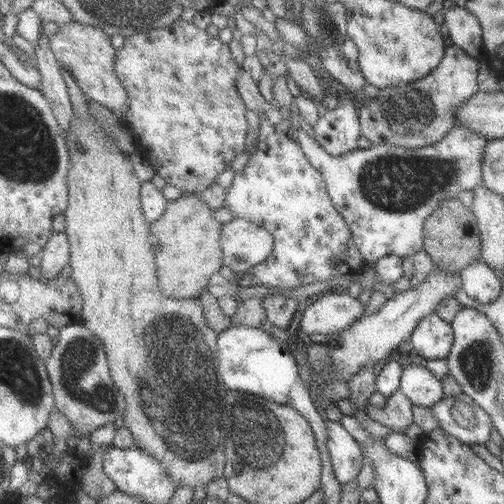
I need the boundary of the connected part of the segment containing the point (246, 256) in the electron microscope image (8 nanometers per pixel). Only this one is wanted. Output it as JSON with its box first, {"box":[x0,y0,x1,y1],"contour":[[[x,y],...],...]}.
{"box":[221,217,275,272],"contour":[[[237,217],[224,226],[221,233],[224,266],[233,272],[247,272],[271,257],[275,238],[267,228]]]}

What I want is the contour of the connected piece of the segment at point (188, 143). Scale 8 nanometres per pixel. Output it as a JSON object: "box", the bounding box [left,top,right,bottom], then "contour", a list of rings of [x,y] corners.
{"box":[116,19,249,194],"contour":[[[181,19],[166,28],[126,38],[125,44],[116,53],[117,74],[131,98],[123,120],[136,134],[144,160],[167,180],[167,184],[183,189],[185,194],[200,194],[215,184],[219,175],[231,167],[237,155],[249,147],[249,109],[237,89],[237,78],[242,68],[233,56],[229,44],[223,44],[197,24]]]}

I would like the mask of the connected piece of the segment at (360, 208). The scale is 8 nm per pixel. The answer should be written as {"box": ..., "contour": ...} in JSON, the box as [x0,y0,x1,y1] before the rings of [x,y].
{"box":[297,127,491,264],"contour":[[[464,127],[453,128],[444,139],[423,148],[408,149],[381,144],[370,146],[368,149],[357,148],[341,157],[333,156],[329,151],[325,151],[317,138],[309,136],[305,130],[298,130],[297,136],[301,148],[304,148],[313,166],[324,173],[329,196],[335,208],[347,220],[357,247],[368,263],[376,264],[390,255],[407,259],[411,258],[415,252],[425,250],[425,223],[433,211],[437,210],[443,201],[457,198],[463,190],[473,191],[475,187],[485,185],[483,157],[491,140]]]}

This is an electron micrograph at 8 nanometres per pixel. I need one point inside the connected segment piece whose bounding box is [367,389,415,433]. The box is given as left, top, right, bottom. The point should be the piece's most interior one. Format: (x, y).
(397, 414)

